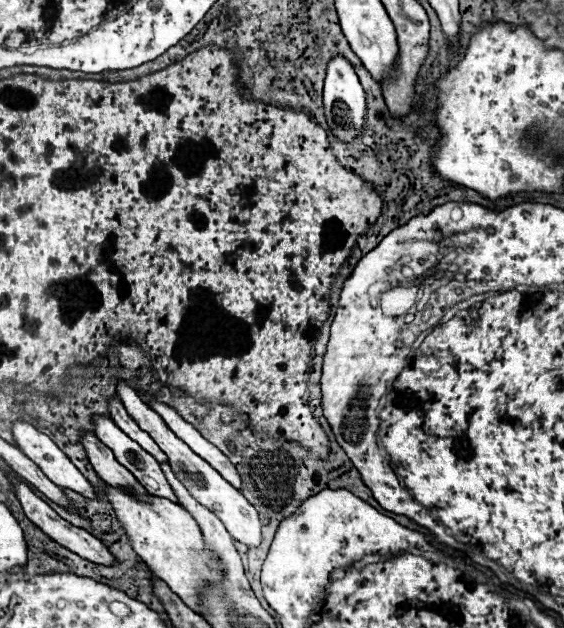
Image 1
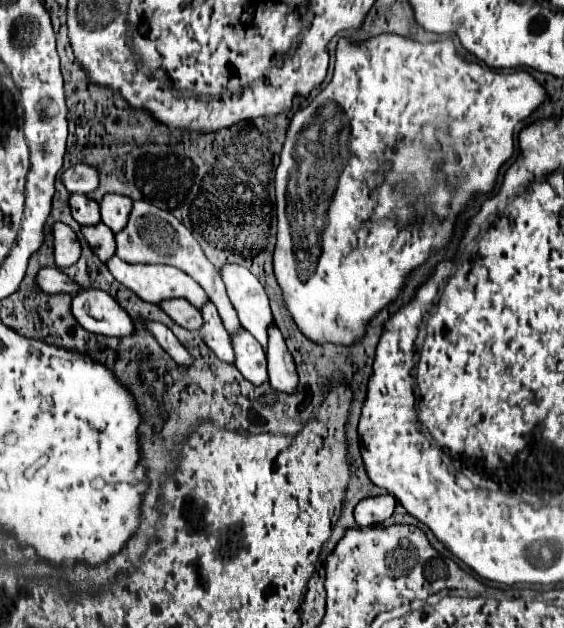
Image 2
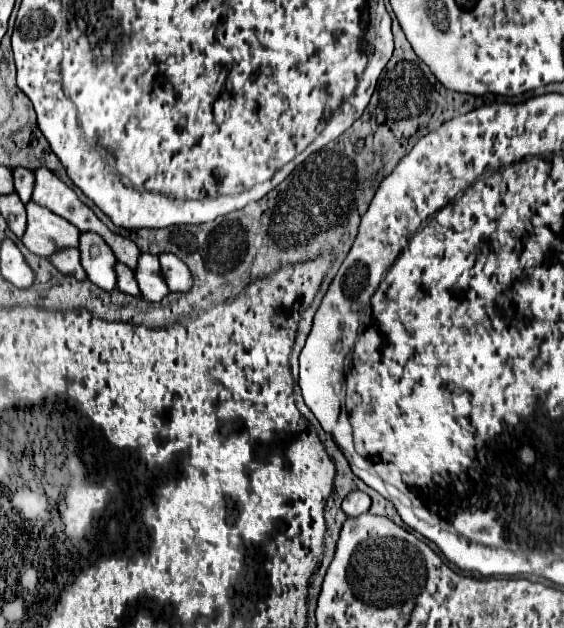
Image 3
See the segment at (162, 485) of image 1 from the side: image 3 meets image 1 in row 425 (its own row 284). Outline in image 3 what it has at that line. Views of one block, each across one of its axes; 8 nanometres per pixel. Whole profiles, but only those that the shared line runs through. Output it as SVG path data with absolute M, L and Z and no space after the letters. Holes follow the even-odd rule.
M82 232L80 234L80 260L82 268L86 270L86 276L92 284L96 284L102 290L114 290L116 288L116 274L114 274L114 254L102 240L102 236L94 232Z

